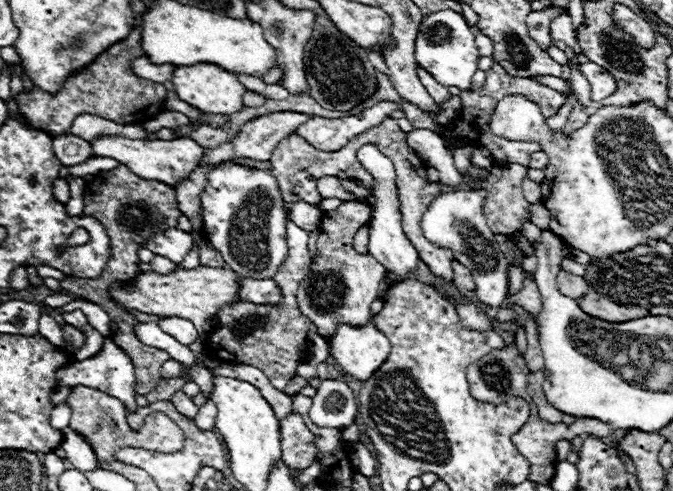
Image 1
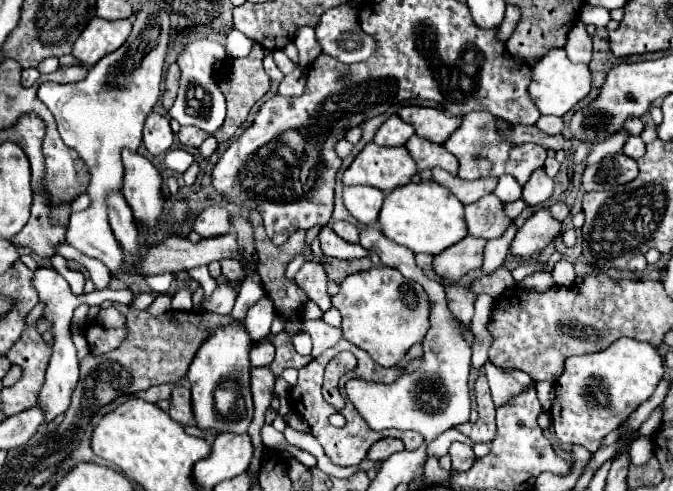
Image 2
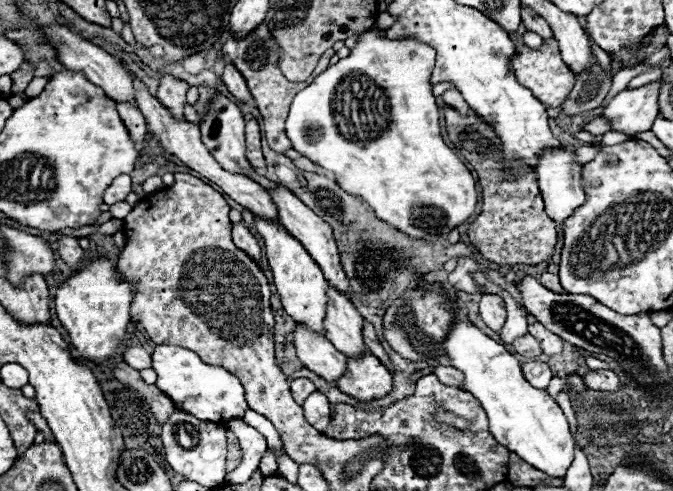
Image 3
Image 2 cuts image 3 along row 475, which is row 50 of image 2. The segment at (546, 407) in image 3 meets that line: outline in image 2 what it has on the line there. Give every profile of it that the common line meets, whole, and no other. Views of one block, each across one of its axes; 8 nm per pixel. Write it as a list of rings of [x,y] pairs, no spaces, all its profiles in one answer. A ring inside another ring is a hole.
[[[550,48],[534,66],[532,66],[532,80],[528,86],[530,98],[542,114],[564,116],[576,102],[580,102],[592,88],[590,70],[586,64],[574,64],[568,60],[564,48]]]

